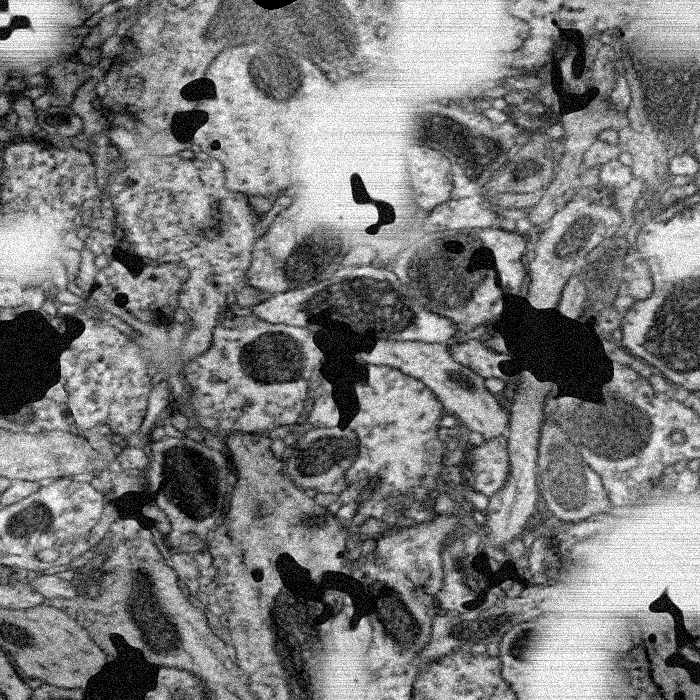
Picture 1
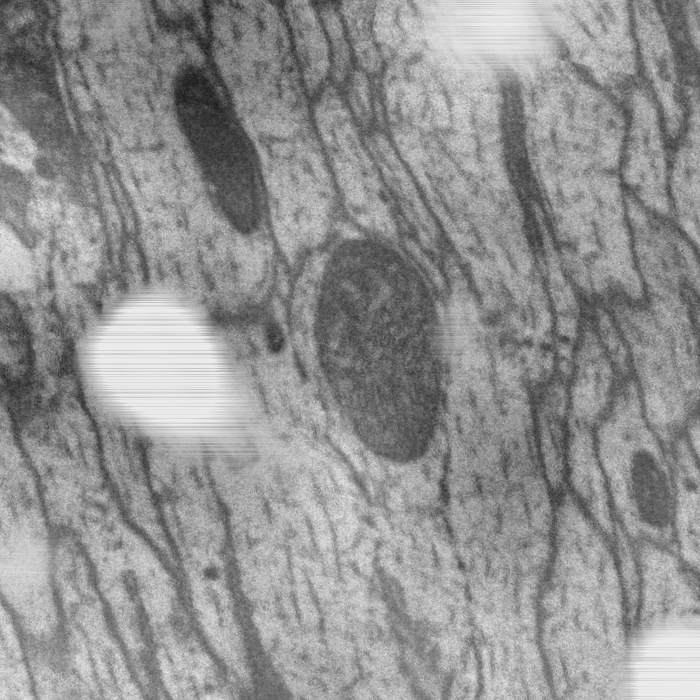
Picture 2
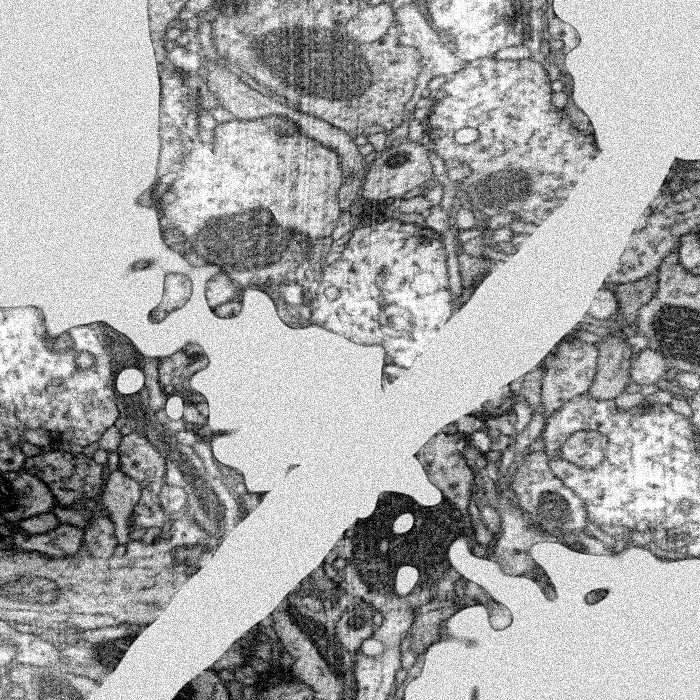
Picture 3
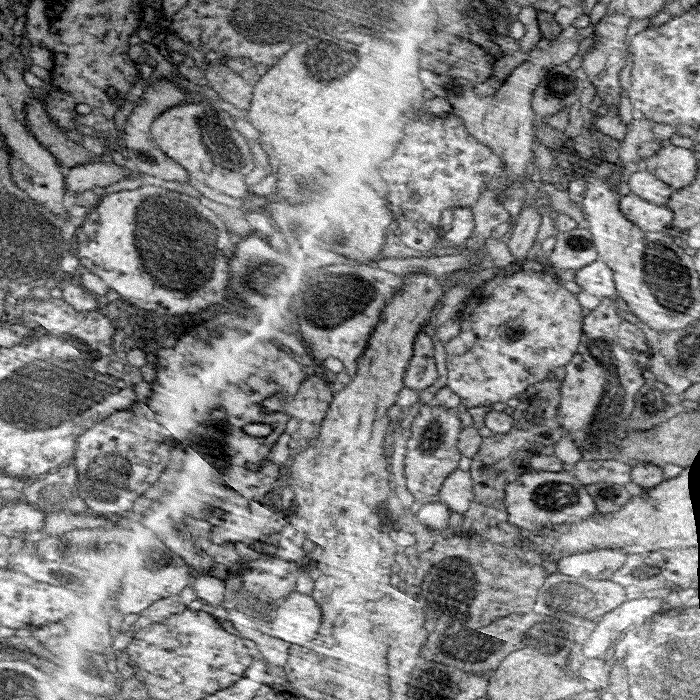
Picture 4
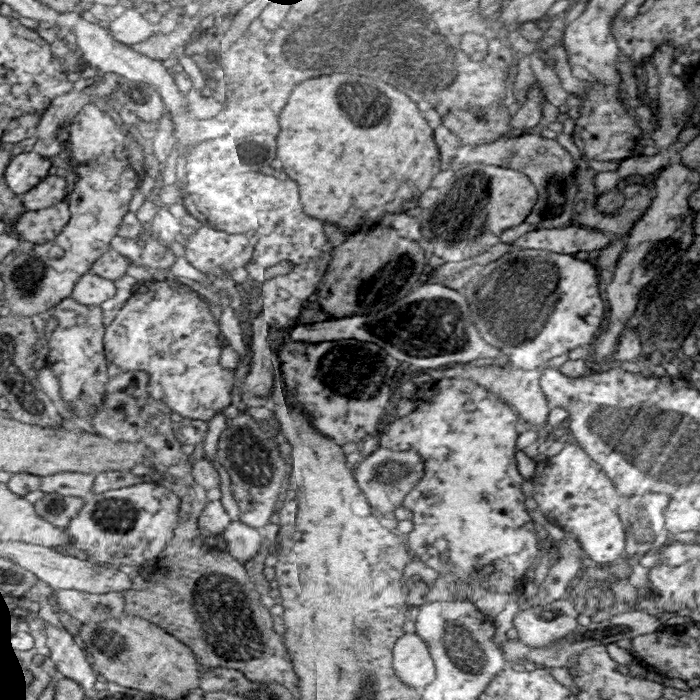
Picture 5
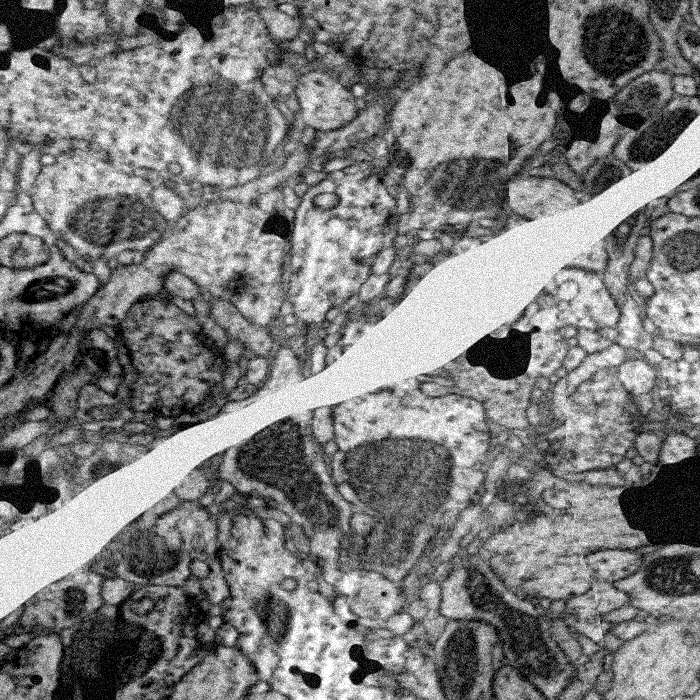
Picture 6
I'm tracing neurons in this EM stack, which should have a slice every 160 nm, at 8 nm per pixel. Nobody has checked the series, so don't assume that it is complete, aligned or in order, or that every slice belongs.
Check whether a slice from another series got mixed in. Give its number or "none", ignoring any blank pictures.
2

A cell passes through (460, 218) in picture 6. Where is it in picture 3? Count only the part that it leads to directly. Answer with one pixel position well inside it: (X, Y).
(251, 199)

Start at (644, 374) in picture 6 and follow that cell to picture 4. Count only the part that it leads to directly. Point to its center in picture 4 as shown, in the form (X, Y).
(455, 493)

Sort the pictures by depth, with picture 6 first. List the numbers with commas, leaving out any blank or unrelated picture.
6, 3, 4, 5, 1

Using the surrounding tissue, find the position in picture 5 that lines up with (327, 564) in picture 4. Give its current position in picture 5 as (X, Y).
(383, 616)

